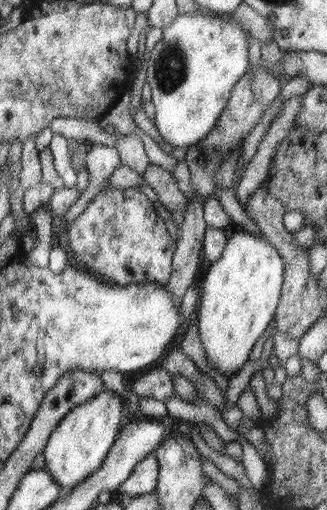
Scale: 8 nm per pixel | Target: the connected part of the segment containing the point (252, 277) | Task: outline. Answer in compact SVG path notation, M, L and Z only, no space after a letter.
M241 229L229 233L223 256L211 263L205 278L199 280L201 294L196 326L207 366L231 378L250 363L255 344L276 318L285 283L285 257L267 238Z

